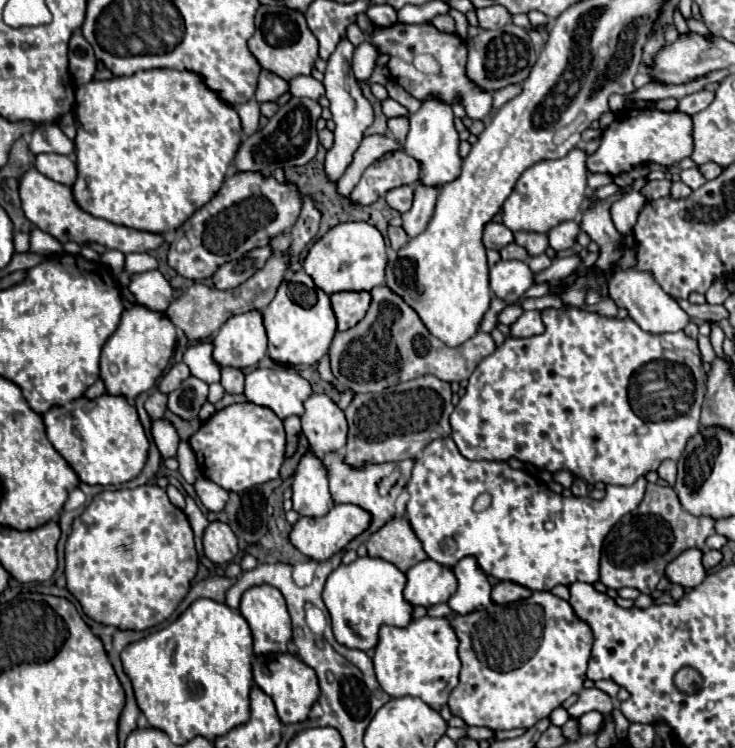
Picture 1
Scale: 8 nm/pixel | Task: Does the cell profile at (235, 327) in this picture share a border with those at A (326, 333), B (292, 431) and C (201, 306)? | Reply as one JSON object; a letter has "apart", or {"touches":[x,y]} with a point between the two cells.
{"A":{"touches":[265,331]},"B":"apart","C":{"touches":[230,317]}}

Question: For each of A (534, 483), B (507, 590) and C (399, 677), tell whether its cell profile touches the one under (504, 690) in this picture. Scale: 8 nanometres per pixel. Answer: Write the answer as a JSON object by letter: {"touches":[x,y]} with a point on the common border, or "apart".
{"A":{"touches":[542,591]},"B":{"touches":[514,603]},"C":{"touches":[458,656]}}

